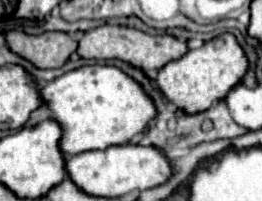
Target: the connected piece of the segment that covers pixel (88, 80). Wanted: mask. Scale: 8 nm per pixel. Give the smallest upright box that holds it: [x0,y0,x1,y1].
[40,65,156,155]

